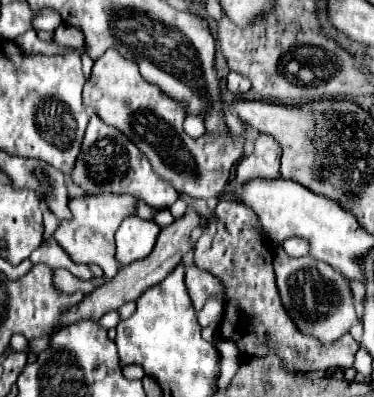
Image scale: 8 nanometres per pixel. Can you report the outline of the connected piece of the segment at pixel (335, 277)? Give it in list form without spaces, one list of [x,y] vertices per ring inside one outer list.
[[[284,256],[282,260],[274,260],[274,274],[282,306],[302,334],[314,336],[322,344],[330,344],[348,334],[358,322],[348,280],[328,264],[322,264],[312,256]]]

